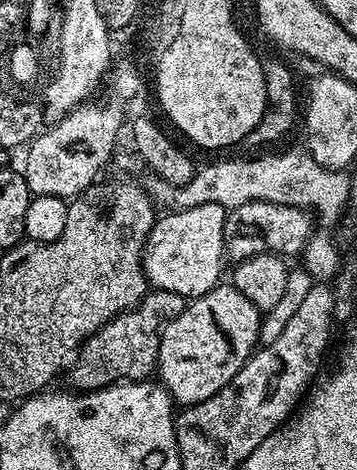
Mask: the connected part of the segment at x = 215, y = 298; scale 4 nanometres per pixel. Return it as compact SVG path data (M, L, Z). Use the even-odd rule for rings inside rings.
M220 284L213 287L208 294L200 298L190 299L184 305L181 316L177 316L164 330L159 345L159 360L157 363L157 378L164 390L171 395L172 403L180 407L192 406L198 402L209 400L250 359L257 349L259 342L259 327L261 325L261 311L256 308L237 288L230 284Z

